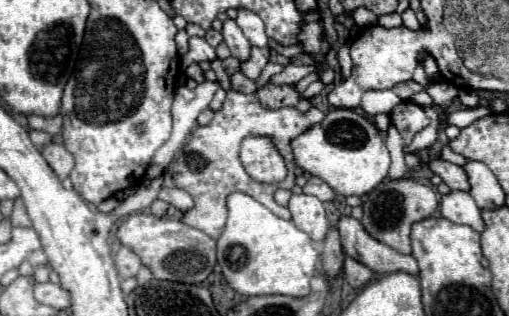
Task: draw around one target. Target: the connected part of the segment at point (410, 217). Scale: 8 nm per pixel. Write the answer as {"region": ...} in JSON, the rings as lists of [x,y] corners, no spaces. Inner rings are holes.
{"region":[[[384,179],[372,193],[368,193],[362,201],[364,229],[378,241],[394,247],[400,253],[410,253],[410,227],[416,221],[430,217],[438,209],[438,195],[428,187],[414,179]]]}

